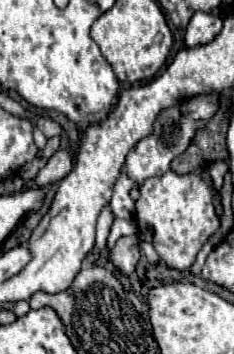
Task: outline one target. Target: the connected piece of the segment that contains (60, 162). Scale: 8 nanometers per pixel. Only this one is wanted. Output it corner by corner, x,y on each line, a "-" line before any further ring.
56,151
48,159
48,163
38,171
34,181
38,187
44,187
44,185
50,185
50,183
66,177
70,173
70,169
72,169
72,155
68,151

